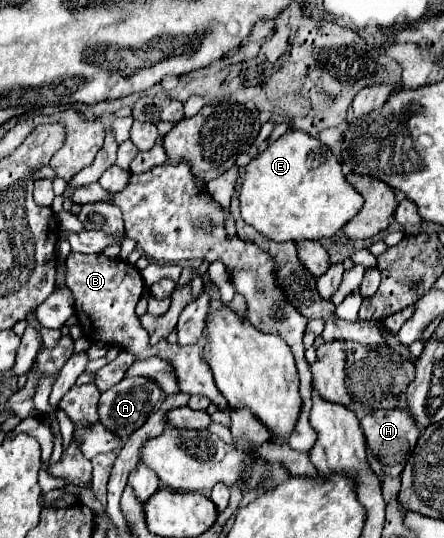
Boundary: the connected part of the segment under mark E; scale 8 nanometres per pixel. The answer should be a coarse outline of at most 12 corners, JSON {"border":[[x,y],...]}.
{"border":[[290,129],[246,165],[242,219],[272,241],[336,235],[362,195]]}

